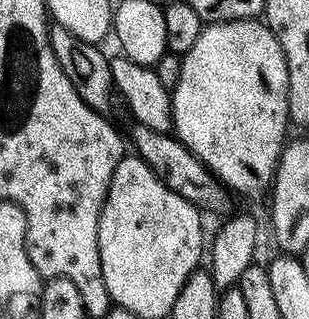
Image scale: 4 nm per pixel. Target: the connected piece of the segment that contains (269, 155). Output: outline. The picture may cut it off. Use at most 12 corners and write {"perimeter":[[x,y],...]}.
{"perimeter":[[266,22],[204,26],[173,131],[236,196],[272,186],[287,62]]}

